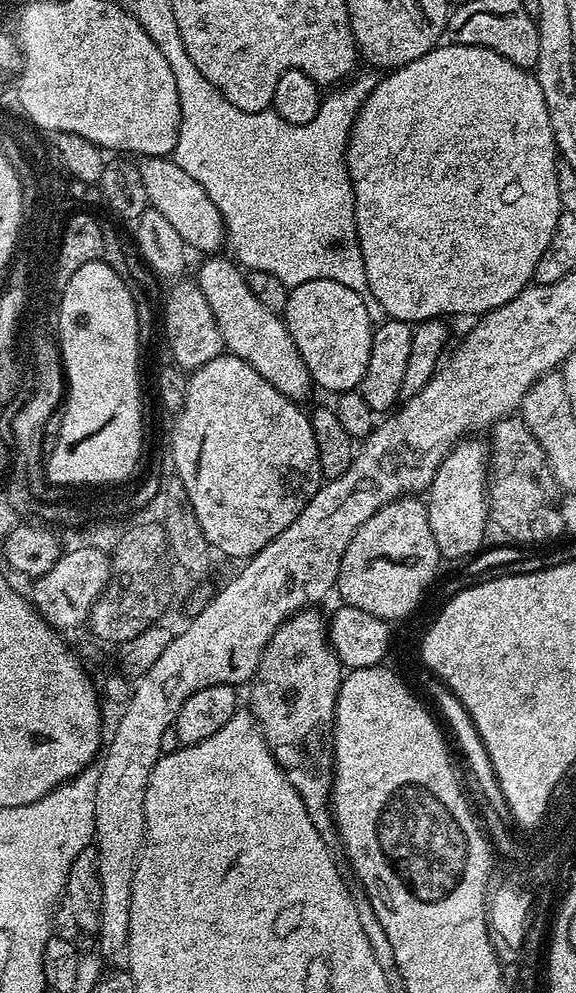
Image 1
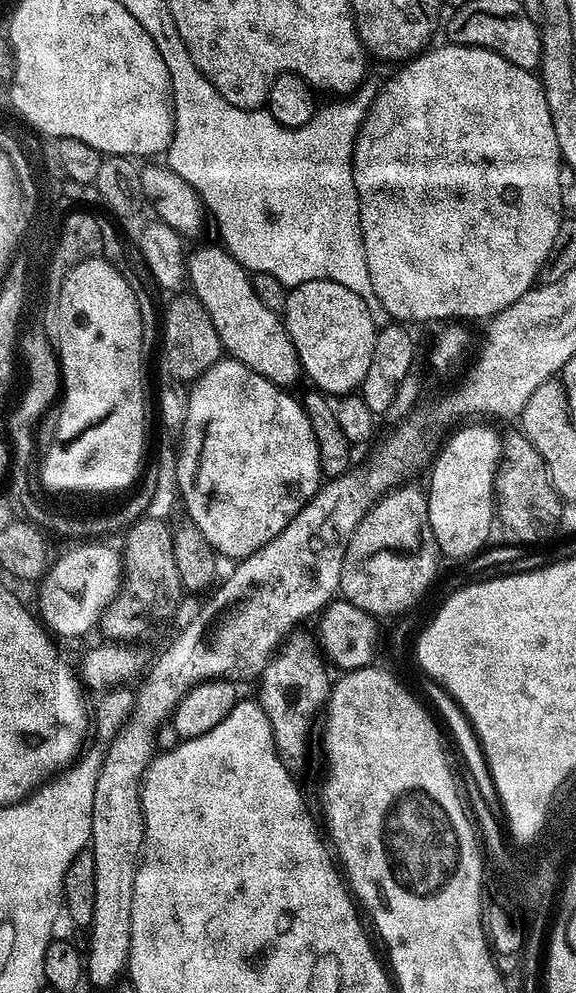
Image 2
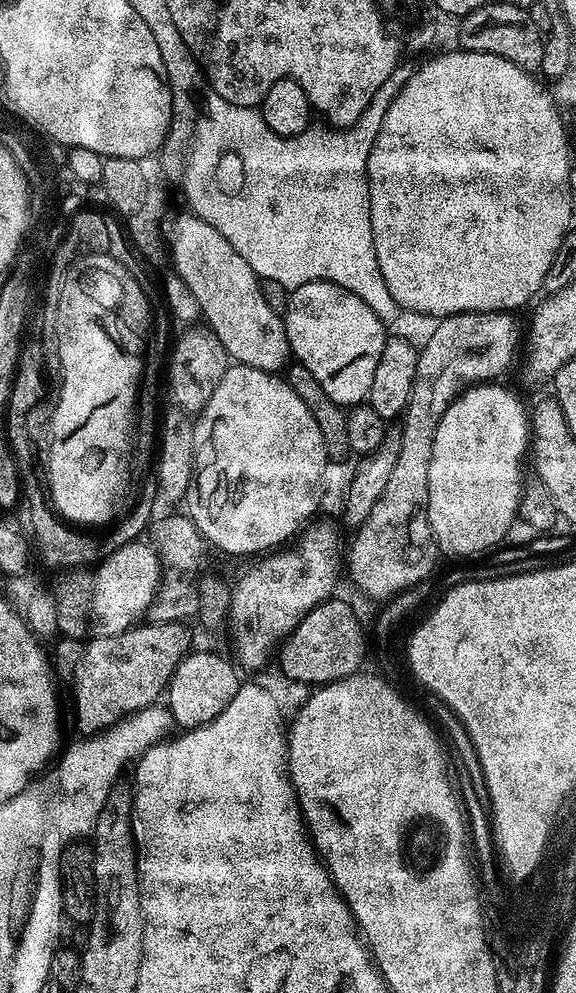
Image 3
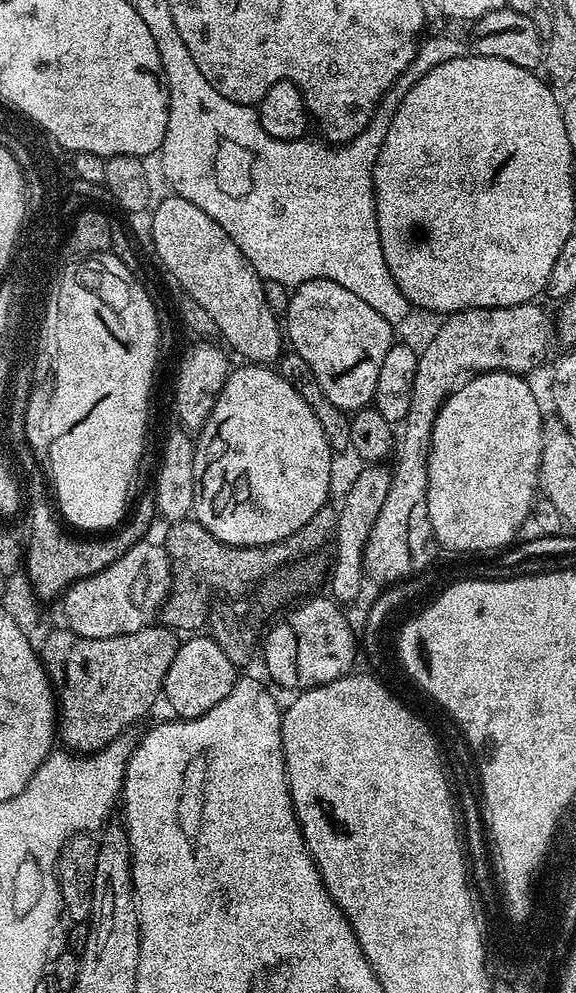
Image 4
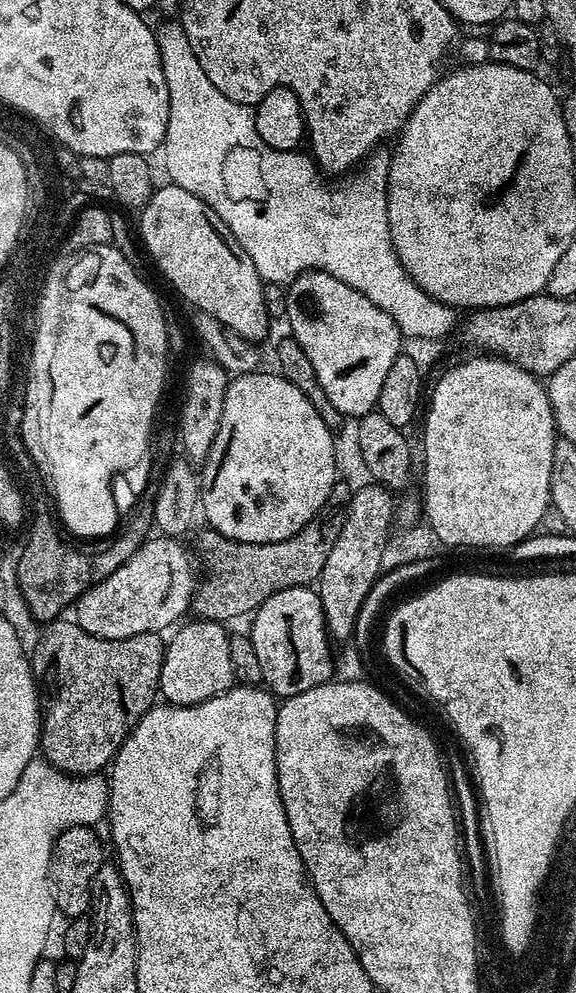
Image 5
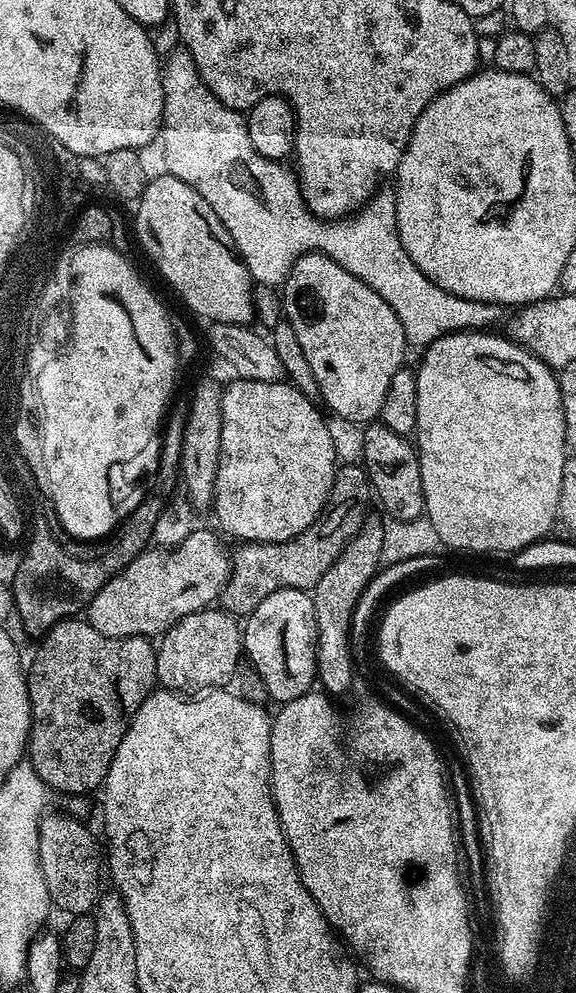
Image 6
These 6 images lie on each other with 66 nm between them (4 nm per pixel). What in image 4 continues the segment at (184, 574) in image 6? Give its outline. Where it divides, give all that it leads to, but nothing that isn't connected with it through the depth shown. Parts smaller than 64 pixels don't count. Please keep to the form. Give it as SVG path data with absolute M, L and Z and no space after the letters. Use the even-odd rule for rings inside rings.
M143 540L132 546L120 559L111 563L106 570L72 584L64 595L55 601L50 620L55 627L70 630L86 638L108 638L124 633L136 633L157 617L159 609L171 594L172 582L172 563L165 547L152 540Z

